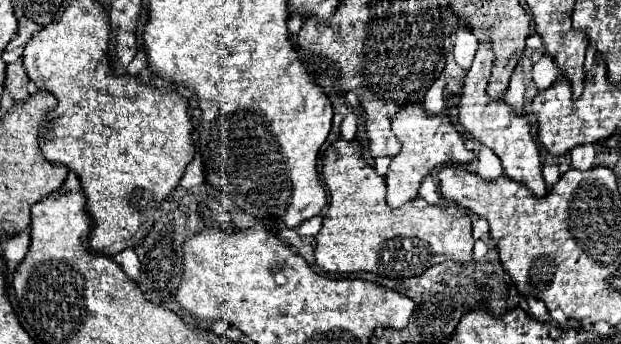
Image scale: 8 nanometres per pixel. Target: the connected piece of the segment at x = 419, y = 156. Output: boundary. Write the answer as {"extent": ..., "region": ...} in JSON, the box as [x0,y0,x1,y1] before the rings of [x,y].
{"extent":[385,106,475,208],"region":[[[407,106],[395,114],[391,126],[393,126],[393,134],[401,142],[401,152],[395,158],[391,158],[391,166],[385,178],[389,208],[401,208],[409,200],[417,198],[417,190],[423,178],[427,178],[435,168],[451,166],[451,164],[469,166],[475,160],[473,152],[463,146],[465,144],[463,134],[455,130],[455,126],[445,114],[427,116],[423,106]]]}

